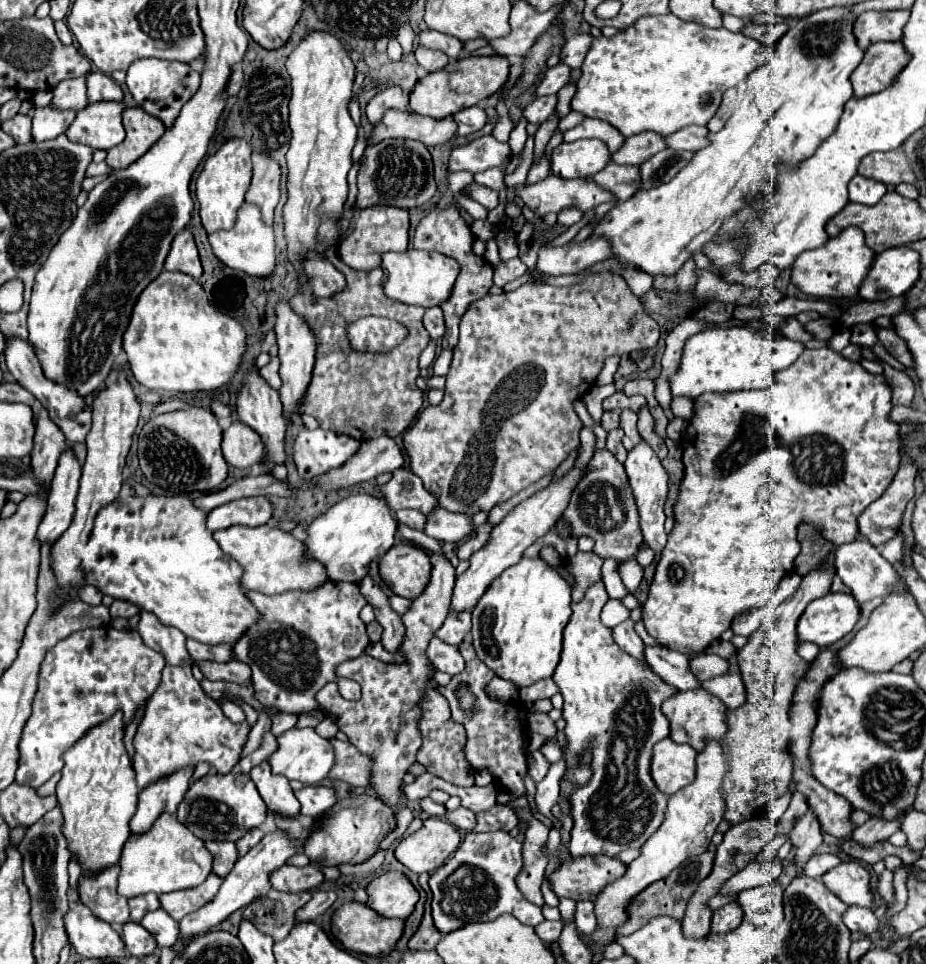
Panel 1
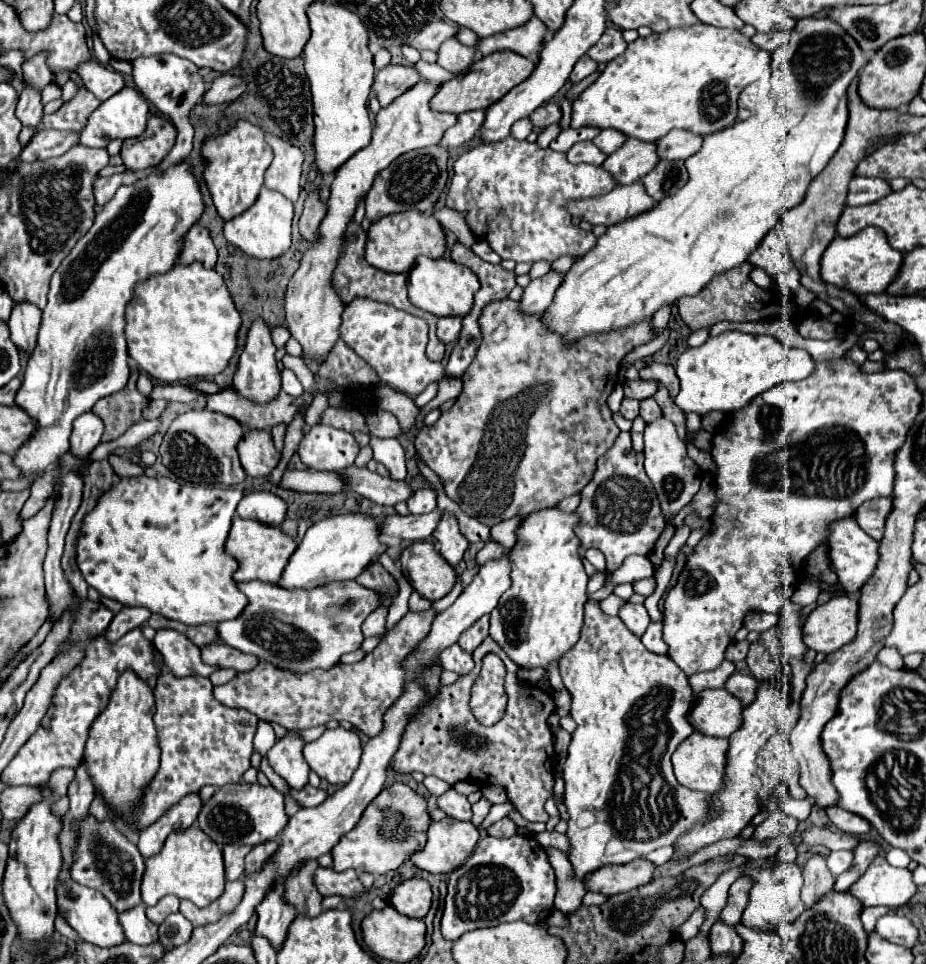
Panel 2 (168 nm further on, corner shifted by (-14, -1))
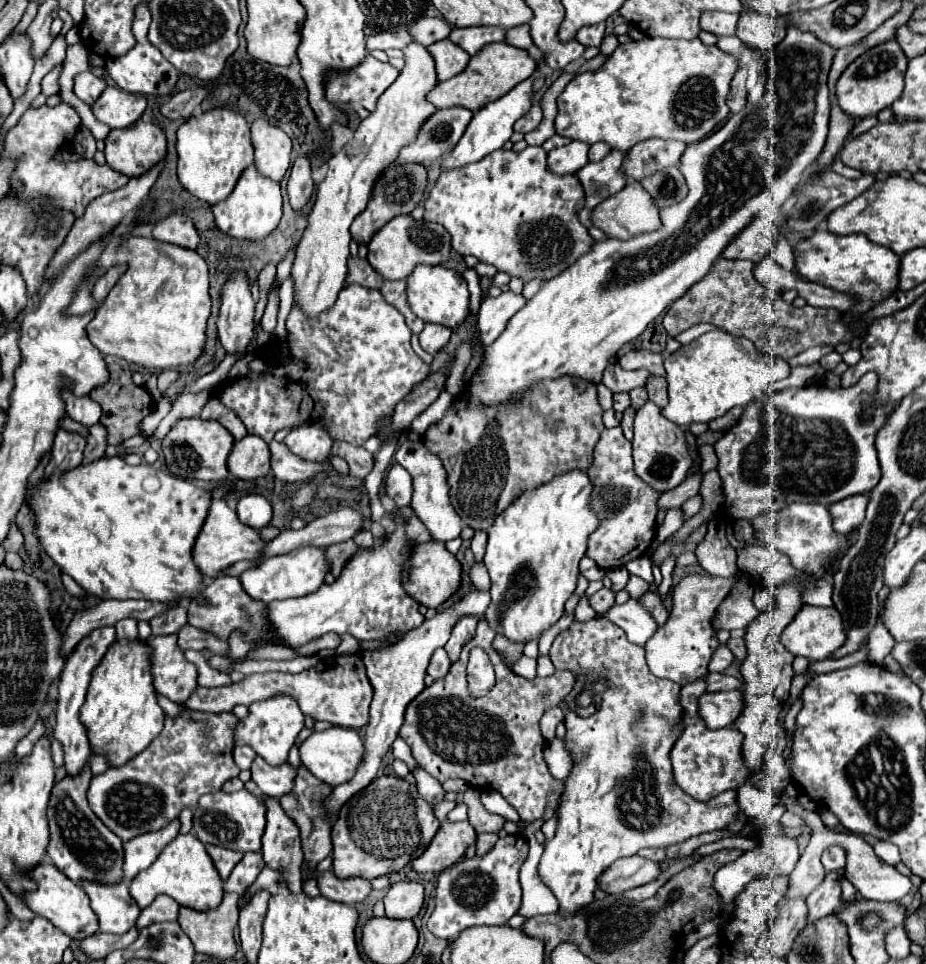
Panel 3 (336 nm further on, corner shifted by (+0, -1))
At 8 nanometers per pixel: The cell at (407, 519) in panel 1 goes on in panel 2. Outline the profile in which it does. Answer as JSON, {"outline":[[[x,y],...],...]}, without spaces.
{"outline":[[[430,488],[414,490],[412,496],[406,500],[406,504],[412,514],[428,514],[436,510],[436,492]]]}

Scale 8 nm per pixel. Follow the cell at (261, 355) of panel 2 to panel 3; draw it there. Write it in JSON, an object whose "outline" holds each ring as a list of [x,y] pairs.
{"outline":[[[234,272],[222,290],[218,336],[226,354],[244,354],[254,342],[254,298],[242,272]]]}

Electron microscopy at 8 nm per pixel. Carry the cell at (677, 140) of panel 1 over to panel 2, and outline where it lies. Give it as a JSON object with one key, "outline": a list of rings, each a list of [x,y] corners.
{"outline":[[[672,130],[656,142],[660,160],[686,160],[700,150],[702,136],[692,136],[684,130]]]}

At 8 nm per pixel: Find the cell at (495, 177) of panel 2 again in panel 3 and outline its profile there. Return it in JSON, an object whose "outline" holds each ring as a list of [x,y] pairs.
{"outline":[[[526,146],[520,152],[498,148],[474,164],[442,172],[424,202],[424,220],[442,224],[450,232],[452,248],[462,256],[472,254],[510,276],[520,276],[524,282],[532,278],[550,280],[588,252],[594,242],[578,220],[570,220],[570,214],[578,212],[582,204],[584,188],[578,176],[554,176],[546,168],[546,152],[540,146]]]}

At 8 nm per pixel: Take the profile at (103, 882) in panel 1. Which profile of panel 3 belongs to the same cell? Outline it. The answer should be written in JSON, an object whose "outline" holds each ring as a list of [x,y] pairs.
{"outline":[[[86,766],[78,778],[64,778],[62,782],[54,784],[50,806],[48,806],[48,826],[50,826],[50,844],[48,844],[48,858],[52,864],[66,874],[72,882],[98,882],[98,884],[120,884],[124,882],[122,864],[124,864],[124,850],[122,840],[114,836],[88,806],[86,790],[92,780],[90,768]]]}

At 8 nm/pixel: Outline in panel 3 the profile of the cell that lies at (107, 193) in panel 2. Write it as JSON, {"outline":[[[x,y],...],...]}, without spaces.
{"outline":[[[60,102],[54,108],[42,106],[36,110],[26,110],[20,122],[6,134],[6,144],[2,156],[20,158],[14,174],[12,174],[12,192],[18,198],[32,198],[32,196],[46,196],[50,204],[62,210],[74,212],[80,216],[84,208],[98,196],[122,188],[128,176],[112,170],[110,166],[98,166],[94,160],[80,160],[80,162],[52,162],[52,156],[58,148],[72,142],[74,132],[80,126],[78,112],[70,106]]]}

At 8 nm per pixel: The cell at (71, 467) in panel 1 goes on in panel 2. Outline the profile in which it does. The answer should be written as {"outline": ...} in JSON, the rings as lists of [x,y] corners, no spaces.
{"outline":[[[86,412],[74,420],[74,432],[72,432],[72,452],[80,458],[86,458],[90,450],[100,442],[100,436],[104,432],[104,422],[98,414]]]}

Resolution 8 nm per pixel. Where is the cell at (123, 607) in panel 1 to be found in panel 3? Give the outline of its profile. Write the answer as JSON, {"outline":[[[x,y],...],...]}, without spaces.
{"outline":[[[112,626],[94,630],[68,656],[66,668],[62,670],[62,676],[58,678],[58,696],[60,696],[60,700],[58,700],[58,710],[56,710],[54,738],[58,738],[58,742],[62,744],[62,750],[64,750],[66,776],[78,776],[78,772],[82,772],[82,768],[88,764],[88,758],[92,756],[88,736],[86,736],[86,728],[80,724],[78,712],[80,712],[80,706],[84,702],[88,684],[90,684],[90,672],[94,672],[94,668],[98,666],[98,660],[102,660],[102,656],[106,654],[106,648],[110,648],[110,644],[114,640],[116,640],[116,630]]]}

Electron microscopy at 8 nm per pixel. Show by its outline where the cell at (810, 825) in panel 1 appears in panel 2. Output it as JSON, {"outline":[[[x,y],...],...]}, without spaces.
{"outline":[[[812,856],[804,870],[804,888],[802,888],[802,902],[806,908],[814,906],[820,898],[824,898],[834,884],[834,876],[828,872],[824,856]]]}

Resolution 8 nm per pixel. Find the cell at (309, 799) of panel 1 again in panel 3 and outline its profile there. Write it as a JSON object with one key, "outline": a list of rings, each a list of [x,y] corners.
{"outline":[[[256,756],[256,760],[252,762],[252,780],[270,798],[280,798],[286,792],[292,792],[294,776],[296,772],[290,764],[270,766],[260,756]]]}

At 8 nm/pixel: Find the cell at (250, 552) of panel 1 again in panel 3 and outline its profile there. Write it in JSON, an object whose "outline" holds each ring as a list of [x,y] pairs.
{"outline":[[[216,498],[212,500],[212,506],[210,506],[210,512],[208,512],[208,518],[202,526],[202,532],[198,534],[196,538],[196,544],[194,544],[194,562],[198,564],[198,568],[202,570],[202,574],[210,580],[214,580],[218,574],[222,574],[226,568],[234,566],[236,562],[250,562],[252,568],[254,566],[260,566],[262,562],[262,556],[264,556],[264,546],[266,542],[262,540],[260,532],[242,524],[236,516],[236,512],[228,506],[226,500],[222,498]]]}

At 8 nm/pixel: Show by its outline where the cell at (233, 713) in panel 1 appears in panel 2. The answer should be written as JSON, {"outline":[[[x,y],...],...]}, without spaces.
{"outline":[[[260,720],[260,728],[258,728],[256,738],[254,738],[254,748],[260,752],[260,756],[264,756],[272,748],[274,742],[276,742],[276,734],[274,734],[272,726],[268,722]]]}

